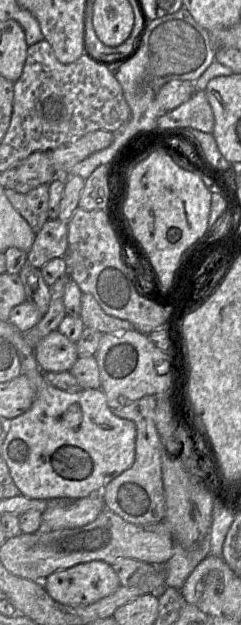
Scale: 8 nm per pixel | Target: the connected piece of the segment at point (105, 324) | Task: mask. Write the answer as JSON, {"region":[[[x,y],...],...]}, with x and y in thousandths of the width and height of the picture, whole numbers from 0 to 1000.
{"region":[[[344,469],[336,474],[332,509],[353,523],[419,533],[502,533],[556,526],[535,514],[440,502],[386,472],[369,469]]]}

